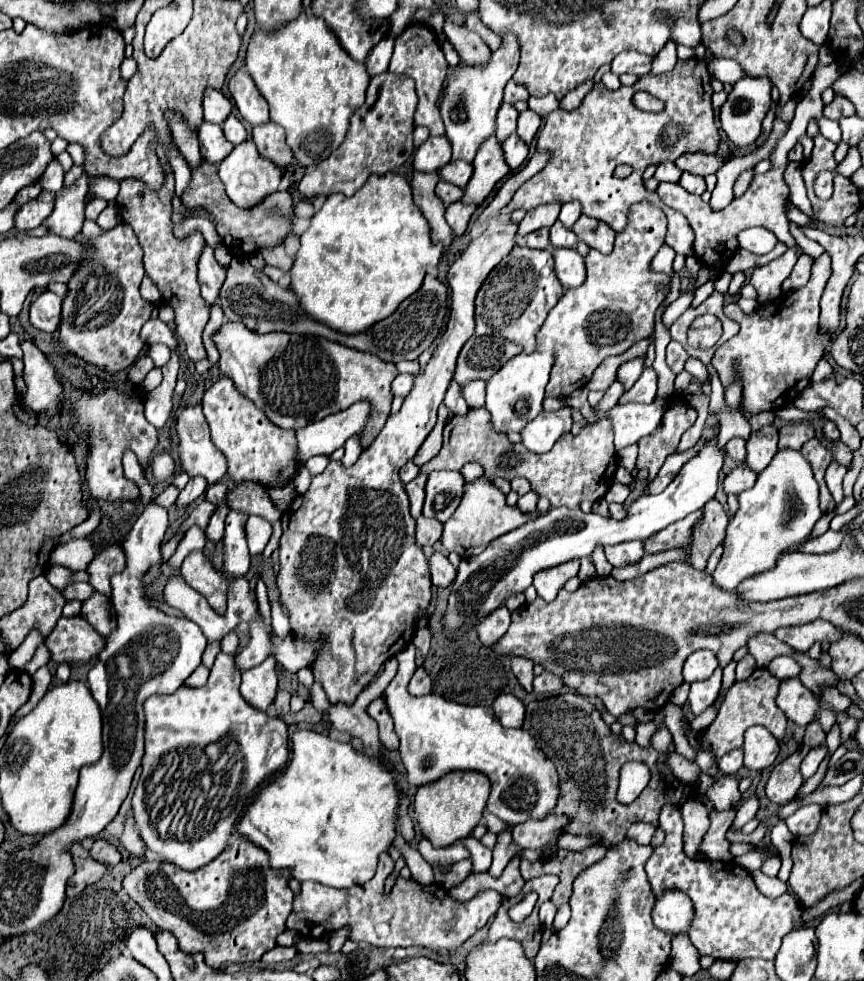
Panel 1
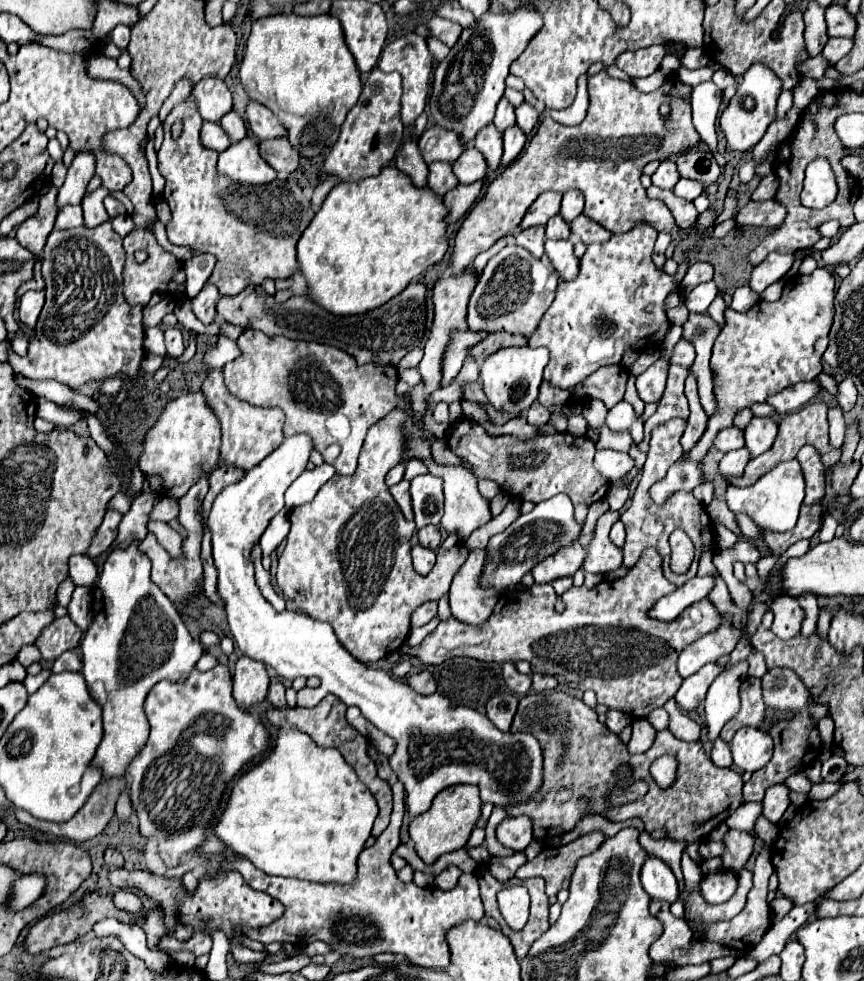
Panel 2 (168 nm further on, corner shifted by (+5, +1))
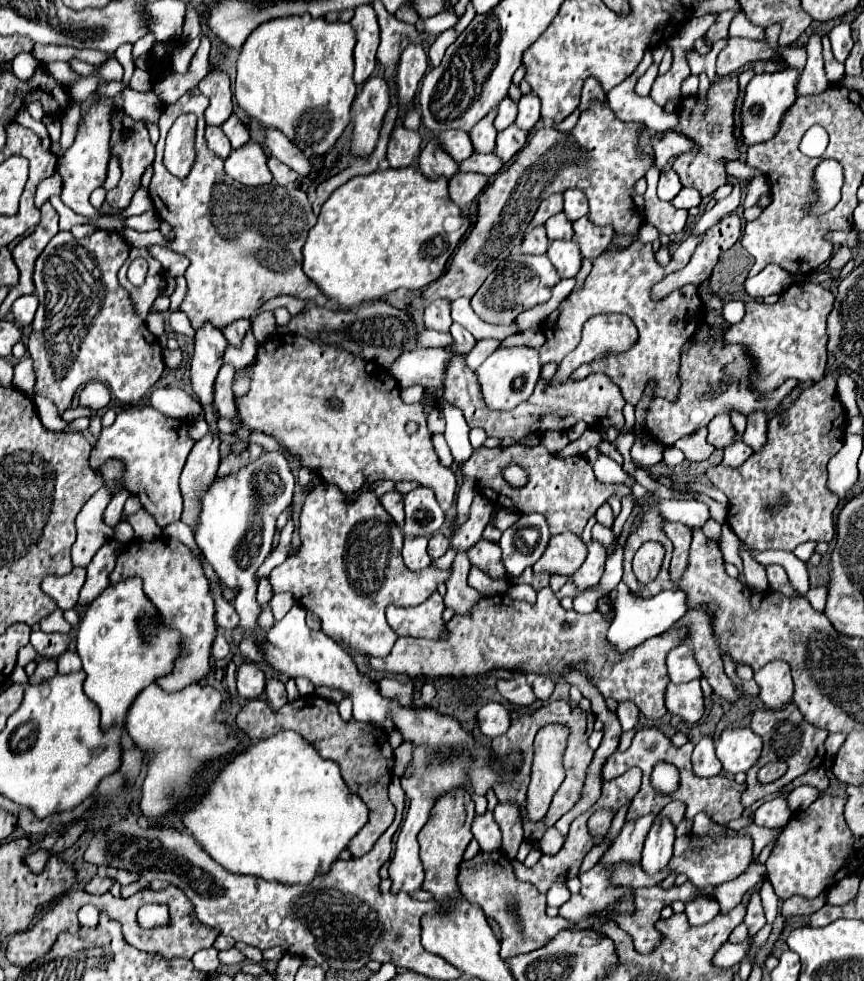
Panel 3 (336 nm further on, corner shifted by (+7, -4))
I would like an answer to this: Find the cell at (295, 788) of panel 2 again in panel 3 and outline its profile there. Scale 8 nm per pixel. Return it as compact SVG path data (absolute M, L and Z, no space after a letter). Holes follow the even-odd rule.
M281 731L269 739L263 739L259 743L255 743L253 747L245 749L245 751L239 751L211 781L211 785L207 787L207 791L203 793L201 801L187 807L183 813L181 813L181 821L183 825L191 831L191 835L197 839L197 843L201 845L201 849L205 853L209 853L209 857L213 857L219 865L223 865L229 873L241 873L241 875L253 875L253 877L261 877L265 881L281 881L285 885L295 885L295 883L305 883L305 881L311 881L313 877L317 877L317 873L327 873L329 871L329 865L333 861L337 861L339 853L347 847L347 843L353 839L353 835L357 833L357 829L361 829L361 825L365 825L367 821L367 815L369 815L369 809L365 809L365 803L349 791L349 787L345 785L339 769L337 769L337 763L333 761L325 761L321 757L317 757L317 751L303 741L301 735L293 733L293 731Z

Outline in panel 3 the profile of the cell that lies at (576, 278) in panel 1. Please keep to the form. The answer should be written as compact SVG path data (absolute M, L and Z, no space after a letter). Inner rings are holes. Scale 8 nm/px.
M573 239L553 241L549 245L547 257L551 259L551 263L555 265L555 269L559 271L561 277L575 277L579 273L579 269L581 269L581 263L583 263L579 245Z

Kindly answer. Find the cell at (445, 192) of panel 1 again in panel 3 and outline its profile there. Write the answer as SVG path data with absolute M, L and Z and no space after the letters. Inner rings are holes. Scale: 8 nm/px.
M431 139L425 149L421 151L421 159L419 159L419 169L425 177L429 179L437 179L437 177L447 177L451 179L453 173L457 173L459 165L453 161L453 157L449 157L449 153L441 147L439 141Z

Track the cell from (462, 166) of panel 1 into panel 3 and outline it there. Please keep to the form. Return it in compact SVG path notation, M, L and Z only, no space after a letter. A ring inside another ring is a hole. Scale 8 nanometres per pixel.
M473 153L469 159L465 159L459 169L467 169L473 173L483 173L487 177L497 175L503 169L503 161L495 153Z

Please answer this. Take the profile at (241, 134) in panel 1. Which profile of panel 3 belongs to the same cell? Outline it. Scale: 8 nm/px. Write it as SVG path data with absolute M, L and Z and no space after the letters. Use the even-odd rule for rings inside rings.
M235 113L221 125L221 129L223 129L225 135L229 137L233 149L243 147L243 145L249 141L249 131L247 131L247 127L241 123L241 119L239 119Z

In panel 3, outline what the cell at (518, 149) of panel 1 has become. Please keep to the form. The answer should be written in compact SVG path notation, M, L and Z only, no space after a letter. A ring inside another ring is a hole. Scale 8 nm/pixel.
M511 125L507 127L505 131L499 131L497 133L497 145L495 145L495 153L503 159L503 161L509 161L513 155L517 155L523 145L527 141L527 131L519 129L517 125Z

